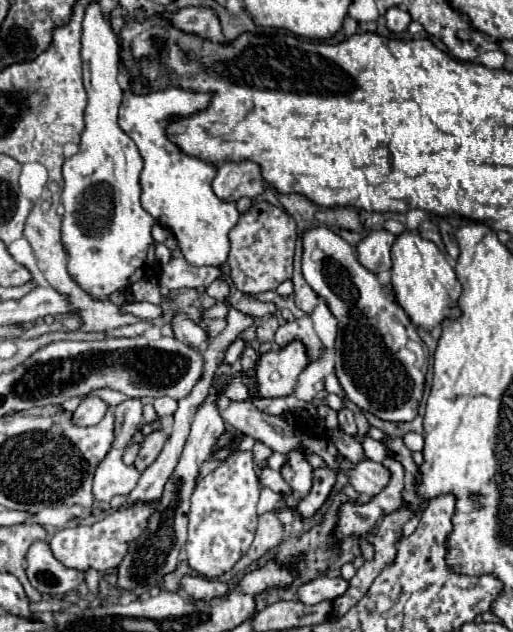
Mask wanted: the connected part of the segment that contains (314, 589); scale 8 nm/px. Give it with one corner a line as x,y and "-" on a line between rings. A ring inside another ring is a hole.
321,576
309,584
299,586
299,600
303,604
319,604
323,600
335,600
343,596
349,588
349,582
343,578

